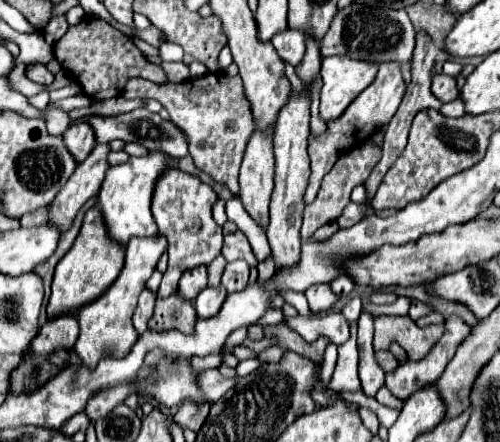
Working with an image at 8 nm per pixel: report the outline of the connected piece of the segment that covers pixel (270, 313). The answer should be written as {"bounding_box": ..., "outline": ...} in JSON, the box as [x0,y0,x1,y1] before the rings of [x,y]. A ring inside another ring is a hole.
{"bounding_box":[257,309,283,327],"outline":[[[269,309],[258,321],[257,324],[261,327],[267,325],[277,325],[283,321],[282,309]]]}

